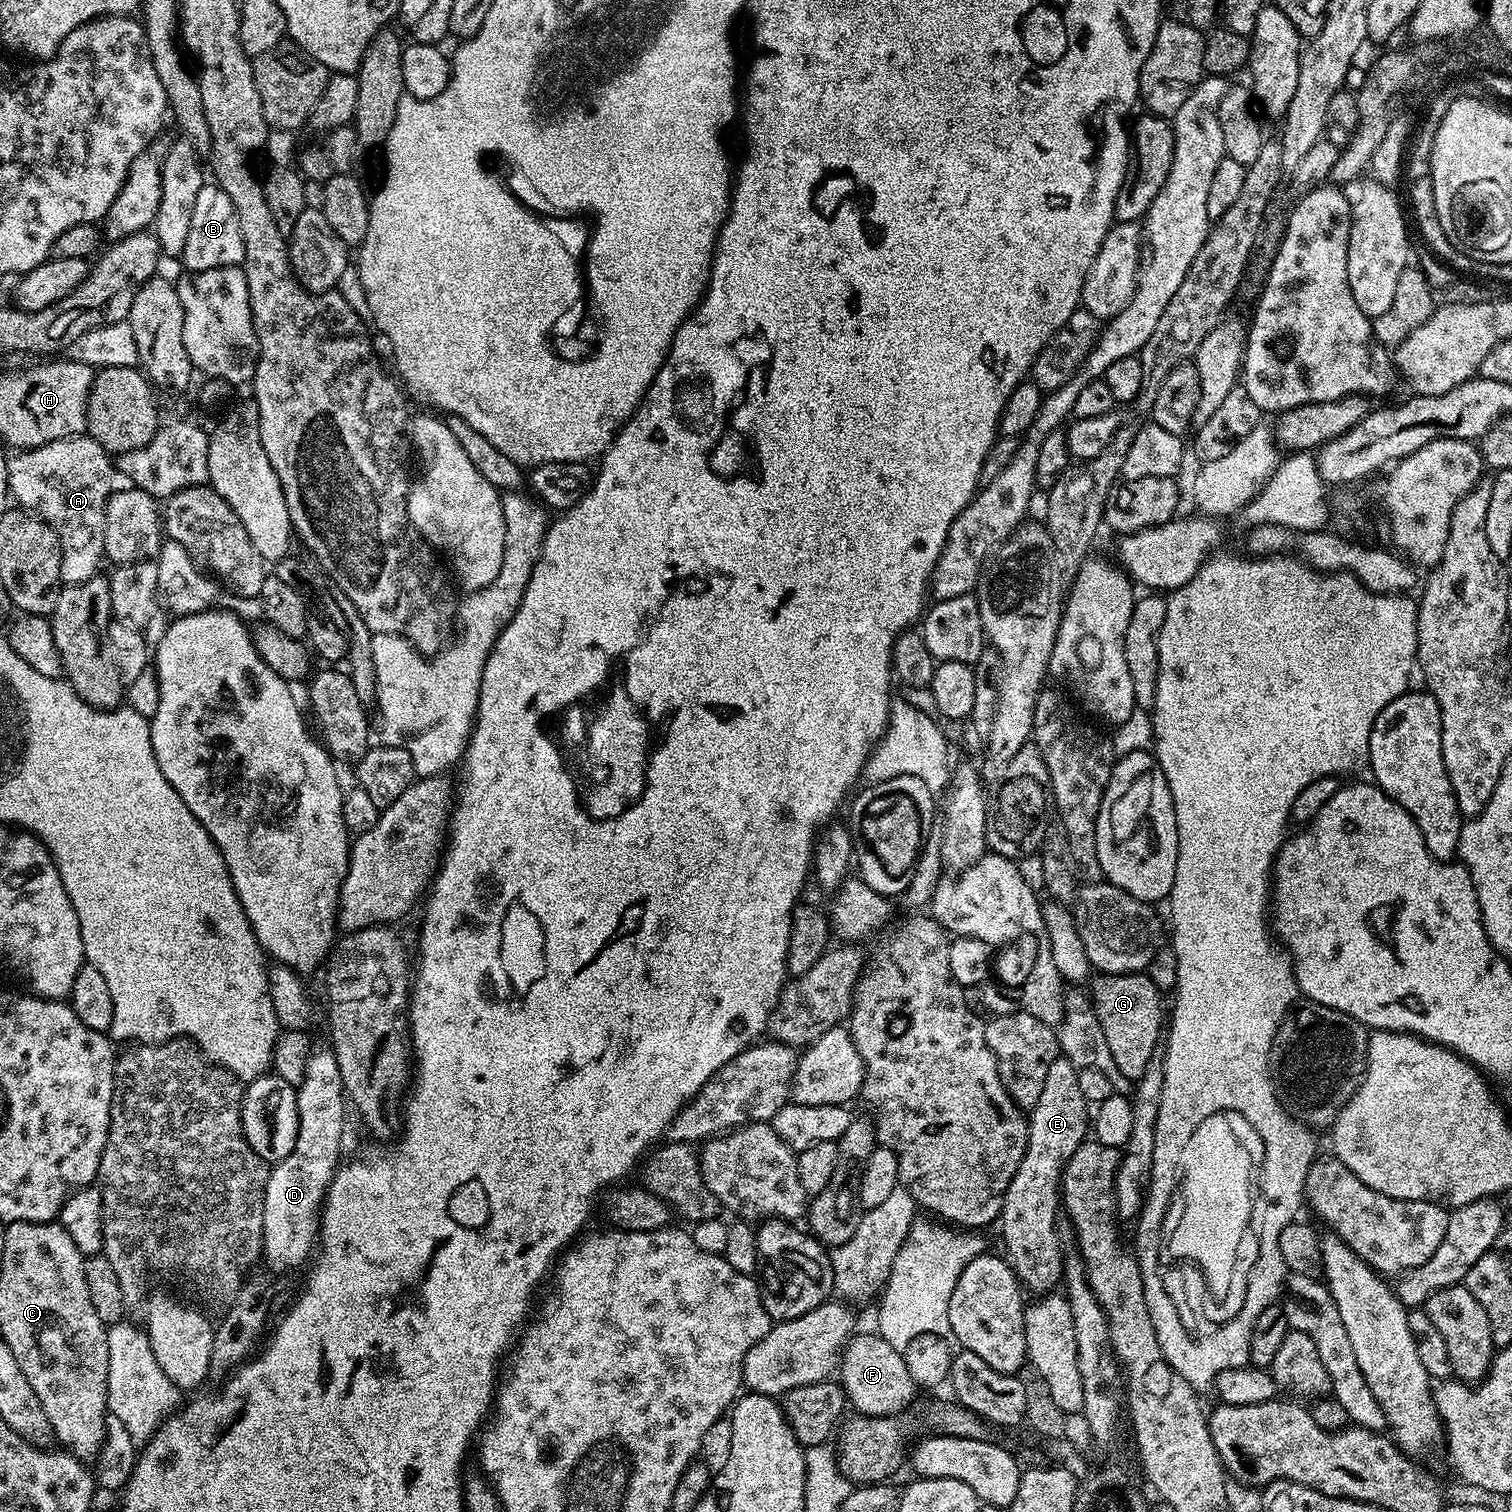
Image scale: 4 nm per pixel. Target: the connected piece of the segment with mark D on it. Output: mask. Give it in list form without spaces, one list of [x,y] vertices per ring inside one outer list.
[[[317,1047],[312,1051],[308,1059],[304,1081],[296,1088],[296,1105],[300,1113],[298,1114],[298,1138],[294,1142],[294,1150],[285,1160],[275,1161],[274,1167],[269,1171],[268,1181],[266,1182],[266,1198],[264,1199],[264,1247],[262,1249],[262,1256],[265,1261],[268,1259],[269,1265],[267,1264],[267,1267],[273,1273],[279,1274],[279,1272],[286,1271],[287,1268],[296,1268],[308,1255],[308,1259],[313,1255],[314,1245],[318,1240],[318,1217],[322,1211],[324,1196],[328,1193],[328,1183],[332,1181],[332,1176],[336,1173],[337,1167],[342,1160],[342,1157],[340,1157],[340,1143],[344,1140],[344,1104],[346,1108],[346,1093],[344,1091],[344,1083],[342,1082],[342,1074],[338,1070],[336,1055],[332,1052],[331,1047]]]

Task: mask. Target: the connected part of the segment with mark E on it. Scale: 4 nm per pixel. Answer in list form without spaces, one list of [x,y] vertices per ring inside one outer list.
[[[1062,1054],[1057,1055],[1054,1062],[1050,1062],[1050,1070],[1046,1073],[1046,1086],[1042,1086],[1042,1095],[1038,1098],[1036,1105],[1030,1109],[1030,1119],[1028,1122],[1028,1145],[1026,1146],[1026,1154],[1022,1158],[1022,1162],[1018,1166],[1018,1170],[1014,1174],[1014,1178],[1010,1182],[1010,1186],[1004,1191],[1004,1205],[998,1217],[998,1224],[1004,1227],[1004,1249],[1003,1255],[1008,1261],[1008,1265],[1016,1272],[1016,1279],[1029,1293],[1032,1294],[1048,1294],[1053,1291],[1052,1288],[1061,1283],[1062,1280],[1062,1255],[1060,1256],[1060,1238],[1056,1234],[1056,1208],[1058,1212],[1058,1187],[1060,1185],[1060,1177],[1064,1171],[1064,1165],[1068,1163],[1068,1159],[1074,1154],[1074,1150],[1078,1150],[1078,1146],[1085,1143],[1086,1135],[1090,1132],[1090,1105],[1088,1101],[1082,1098],[1082,1090],[1078,1090],[1078,1069],[1069,1062]]]

